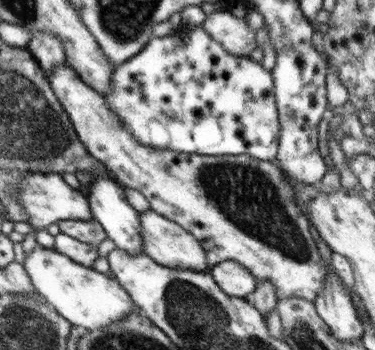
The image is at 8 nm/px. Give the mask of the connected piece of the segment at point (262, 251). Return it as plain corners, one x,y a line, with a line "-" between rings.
67,60
46,77
89,154
102,162
121,185
140,191
157,214
175,221
190,232
201,243
210,270
220,262
233,260
245,267
257,283
263,280
271,282
278,300
304,298
314,302
332,272
311,237
309,219
291,202
289,184
275,161
257,160
247,155
203,156
145,146
129,133
129,129
125,129
119,117
108,109
104,96
85,84

